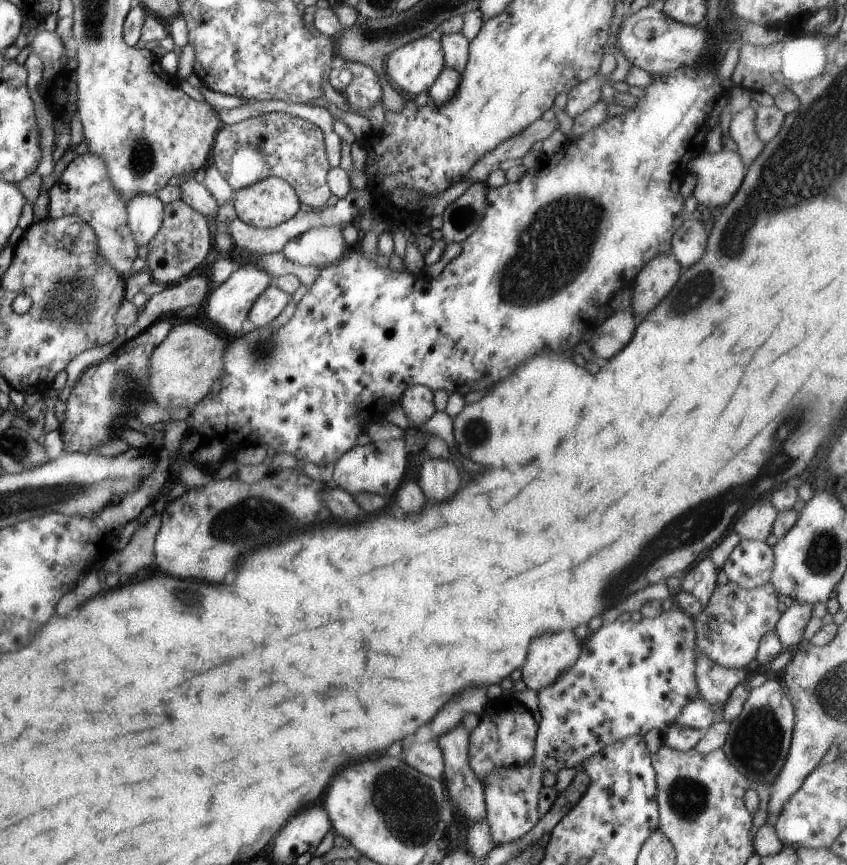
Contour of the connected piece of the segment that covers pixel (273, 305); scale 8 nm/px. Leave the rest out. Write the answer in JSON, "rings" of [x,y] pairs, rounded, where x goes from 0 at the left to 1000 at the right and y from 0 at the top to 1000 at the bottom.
{"rings":[[[319,329],[298,353],[293,362],[293,378],[313,378],[316,376],[342,349],[344,340]]]}

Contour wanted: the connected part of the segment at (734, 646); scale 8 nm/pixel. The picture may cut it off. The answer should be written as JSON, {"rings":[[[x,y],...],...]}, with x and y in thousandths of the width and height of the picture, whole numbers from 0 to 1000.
{"rings":[[[865,673],[847,677],[832,704],[819,713],[823,754],[861,773],[881,771],[893,761],[900,736],[921,717],[919,696],[919,684],[910,673],[889,681],[877,681]]]}

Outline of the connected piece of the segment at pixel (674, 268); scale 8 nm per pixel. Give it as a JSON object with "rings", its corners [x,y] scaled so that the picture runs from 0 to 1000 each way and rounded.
{"rings":[[[793,294],[774,295],[760,306],[746,328],[744,349],[753,372],[789,342],[804,316],[805,309]]]}

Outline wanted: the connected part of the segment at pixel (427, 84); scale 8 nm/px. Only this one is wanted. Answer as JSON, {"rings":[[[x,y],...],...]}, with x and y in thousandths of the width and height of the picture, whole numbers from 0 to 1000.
{"rings":[[[505,40],[459,62],[456,87],[465,102],[494,110],[499,104],[506,104],[524,77],[522,50]]]}

